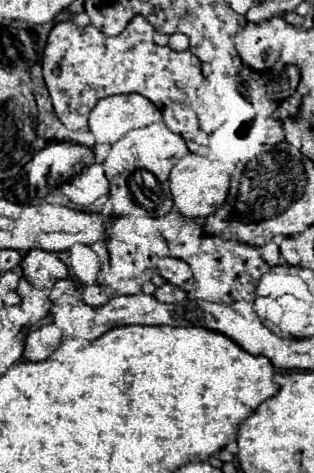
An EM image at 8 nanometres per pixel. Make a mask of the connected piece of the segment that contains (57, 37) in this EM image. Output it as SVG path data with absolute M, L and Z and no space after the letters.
M135 16L117 36L105 36L93 24L79 28L71 20L57 22L51 28L43 52L43 82L51 94L57 118L69 130L87 130L91 108L111 94L139 92L161 110L167 104L189 104L187 92L199 76L199 58L191 50L177 52L169 46L157 46L153 32L153 26L143 16Z

